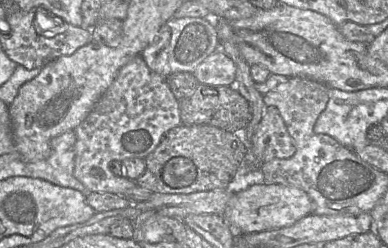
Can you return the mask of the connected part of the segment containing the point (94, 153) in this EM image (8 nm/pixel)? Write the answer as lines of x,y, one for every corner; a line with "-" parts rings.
136,56
132,60
130,60
126,65
124,65
118,72
115,80
106,90
106,92
101,96
99,101
95,104
91,112
82,121
75,129
74,132
76,134
76,143
75,143
75,158
74,158
74,171
73,174
77,180
79,180
87,189
88,192
98,192
98,193
113,193
120,197
126,198
131,202
143,202
147,201
151,198
153,194
163,194
163,193
153,193
151,190
143,188
139,186
136,180
130,180
126,176
117,176
113,174
109,170
109,163
112,161
123,161
129,158
143,158
147,157
161,142
163,136
170,131
171,129
178,127
182,124
181,116
180,116
180,109
179,109
179,100
175,97
173,92
171,91
166,77
161,76
154,71
152,71
145,61
143,60
142,56

